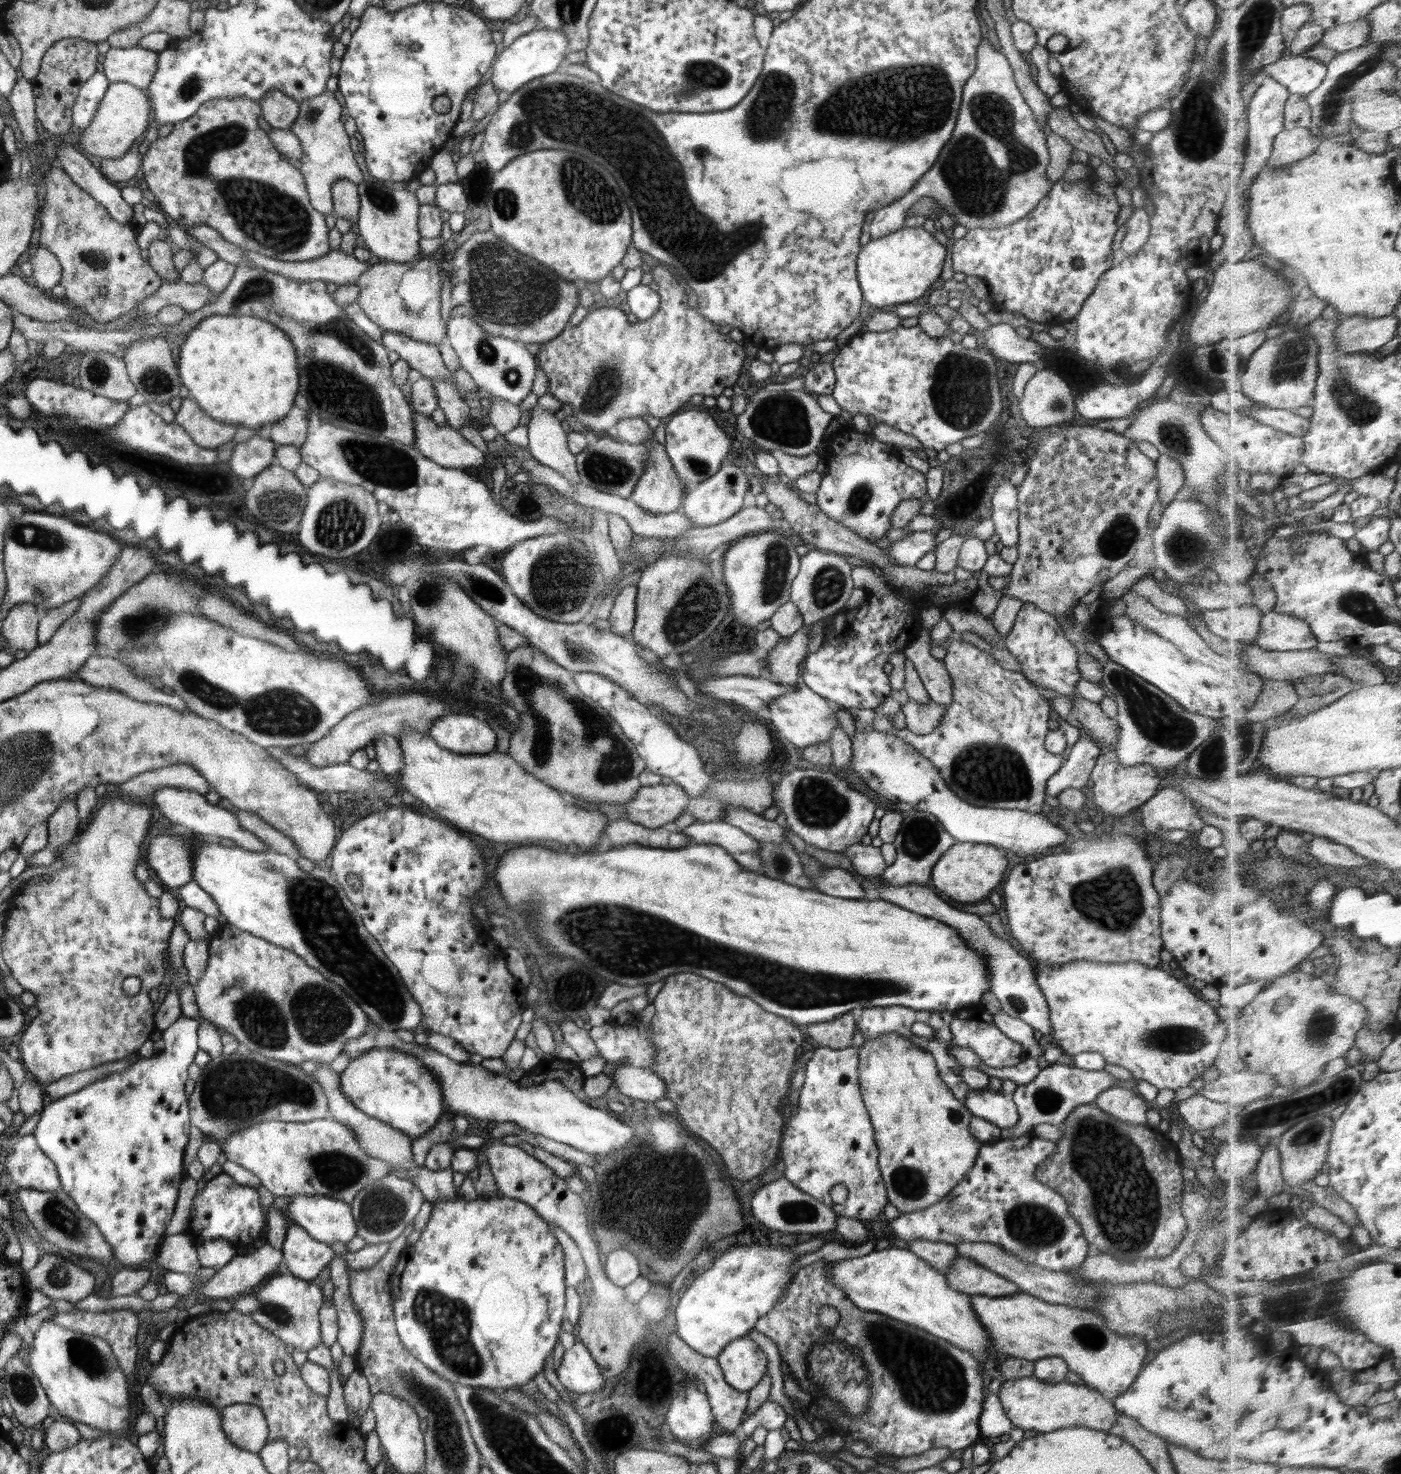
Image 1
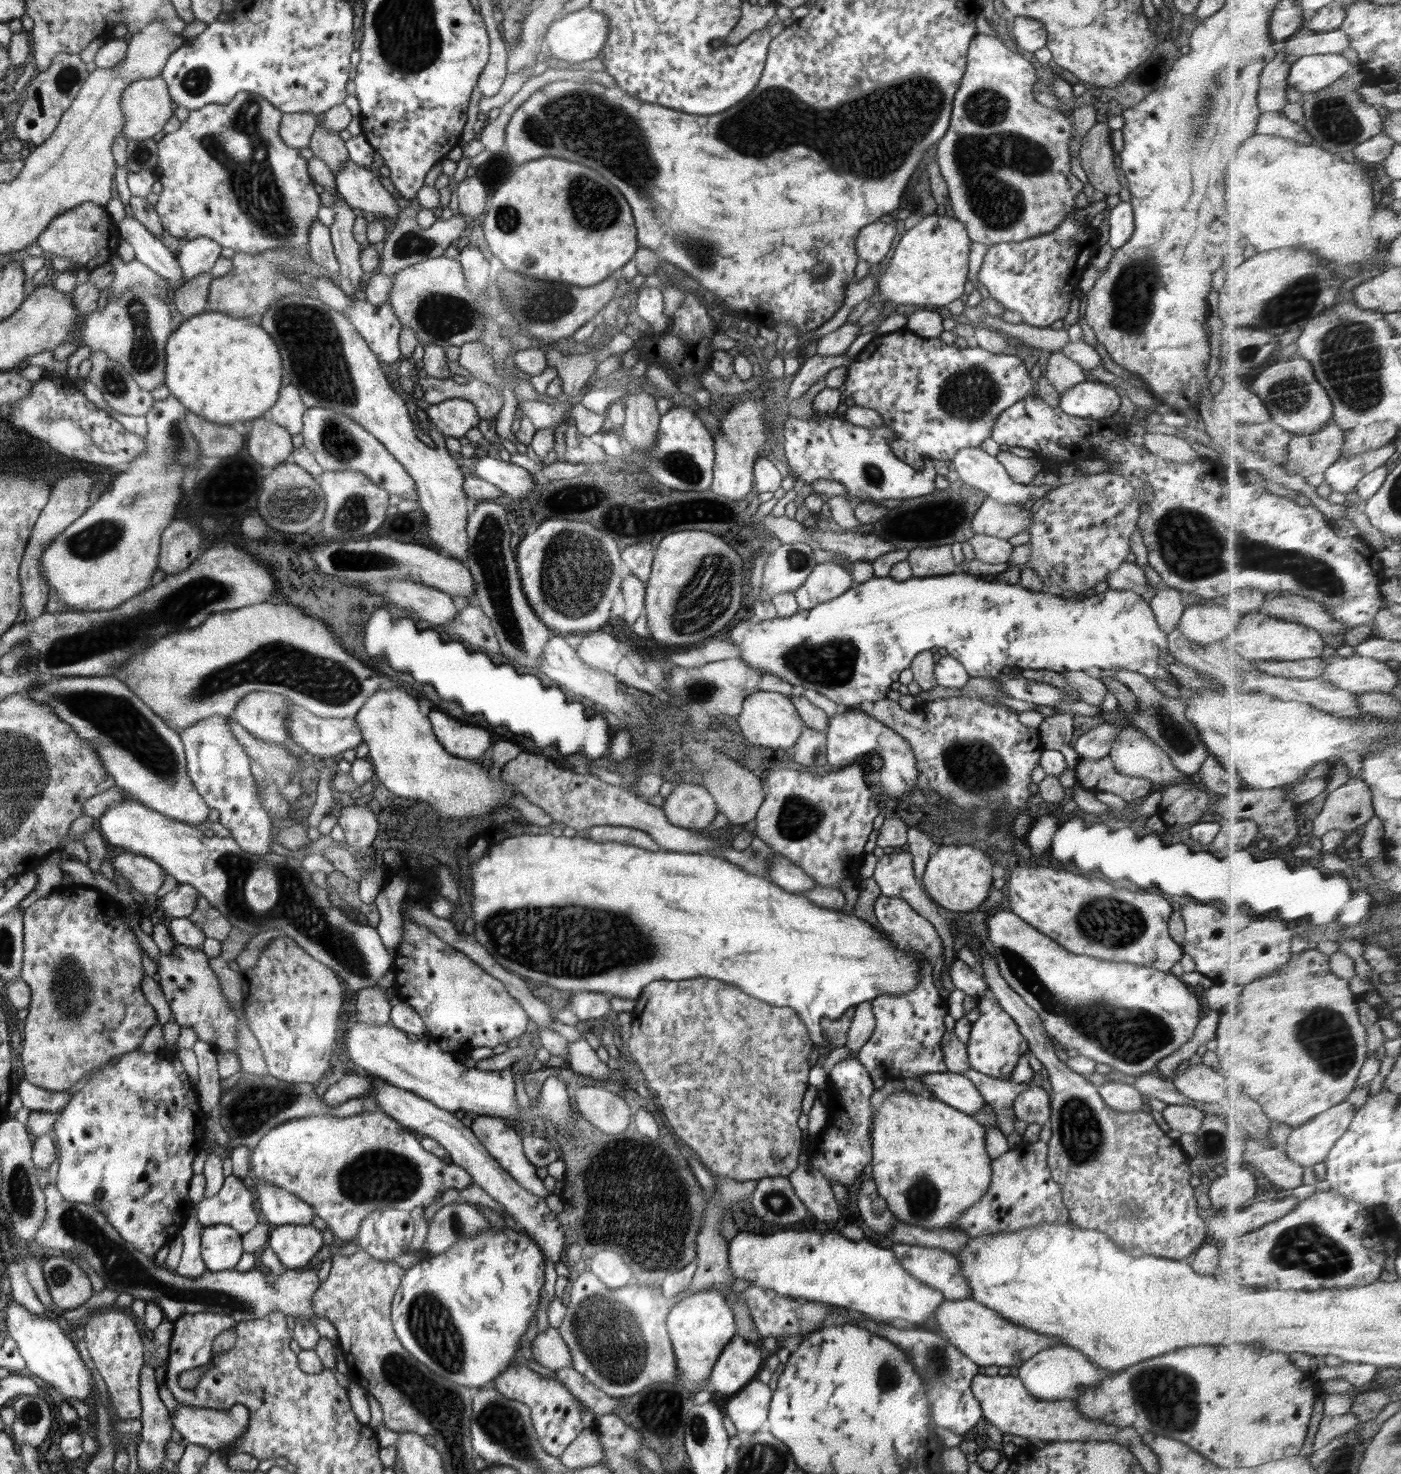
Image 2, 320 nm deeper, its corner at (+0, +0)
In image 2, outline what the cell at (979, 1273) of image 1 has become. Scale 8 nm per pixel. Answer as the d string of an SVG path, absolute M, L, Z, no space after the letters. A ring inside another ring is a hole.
M894 1243L891 1247L896 1260L900 1266L904 1267L914 1278L932 1287L944 1296L945 1300L964 1300L971 1298L972 1289L966 1281L966 1277L961 1273L961 1266L956 1255L939 1248L930 1248L916 1245Z

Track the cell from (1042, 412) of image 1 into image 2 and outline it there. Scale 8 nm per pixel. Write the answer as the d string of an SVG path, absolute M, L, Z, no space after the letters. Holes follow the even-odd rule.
M1058 351L1048 358L1044 376L1060 396L1064 396L1074 386L1086 381L1083 369L1074 360L1066 358Z

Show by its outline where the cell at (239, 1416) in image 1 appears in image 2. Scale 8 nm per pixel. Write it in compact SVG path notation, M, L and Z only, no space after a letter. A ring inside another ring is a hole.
M177 1403L174 1416L171 1416L173 1428L185 1438L188 1443L200 1445L212 1451L223 1450L229 1447L238 1437L248 1432L250 1414L242 1404L236 1404L228 1410L205 1409Z

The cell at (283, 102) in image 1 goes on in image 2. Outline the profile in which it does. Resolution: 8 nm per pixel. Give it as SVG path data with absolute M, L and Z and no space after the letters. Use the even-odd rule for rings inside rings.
M283 113L280 119L279 135L281 139L292 148L302 149L309 146L311 136L317 128L317 118L310 113Z

